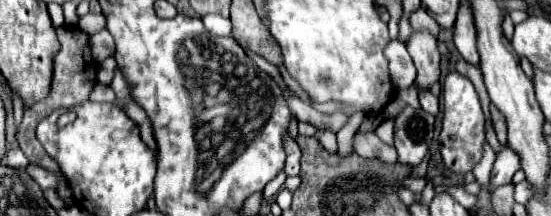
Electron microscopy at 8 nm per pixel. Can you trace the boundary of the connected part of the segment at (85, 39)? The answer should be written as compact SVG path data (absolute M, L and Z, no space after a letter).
M60 26L60 28L56 28L56 32L58 32L58 40L60 40L62 48L54 58L54 78L52 78L50 96L24 112L24 122L22 122L22 126L20 126L18 134L16 134L18 144L20 144L22 152L26 154L26 158L30 160L30 164L38 164L38 166L44 166L48 170L58 170L58 166L56 166L56 160L46 154L46 150L40 146L40 142L34 140L38 120L42 120L50 112L58 110L58 106L70 108L70 106L86 102L92 88L94 88L94 84L96 84L96 62L90 56L90 36L84 34L78 26Z

